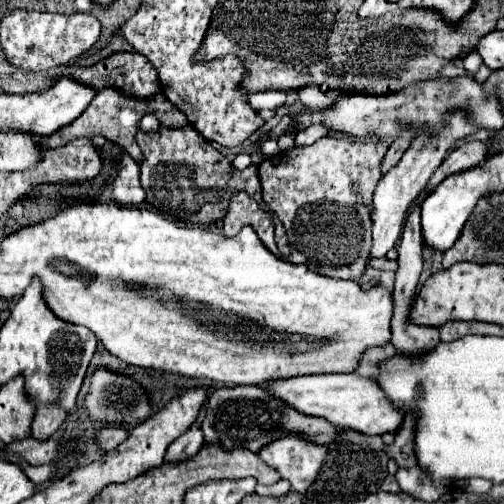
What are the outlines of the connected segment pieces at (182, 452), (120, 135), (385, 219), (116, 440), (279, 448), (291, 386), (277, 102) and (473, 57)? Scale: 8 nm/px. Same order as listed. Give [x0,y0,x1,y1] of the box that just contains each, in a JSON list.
[[164,402,206,460],[42,88,188,156],[372,112,478,258],[94,428,128,450],[258,432,330,496],[262,374,402,434],[248,92,286,110],[464,52,482,74]]

